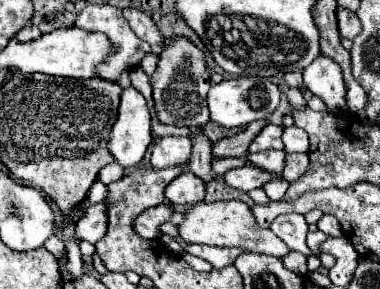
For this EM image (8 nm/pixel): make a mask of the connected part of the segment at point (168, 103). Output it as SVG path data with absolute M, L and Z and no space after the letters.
M172 39L172 43L164 47L158 61L158 69L150 77L150 85L156 117L160 123L176 127L202 127L210 119L206 107L210 73L204 63L204 53L198 47L194 47L188 39Z

